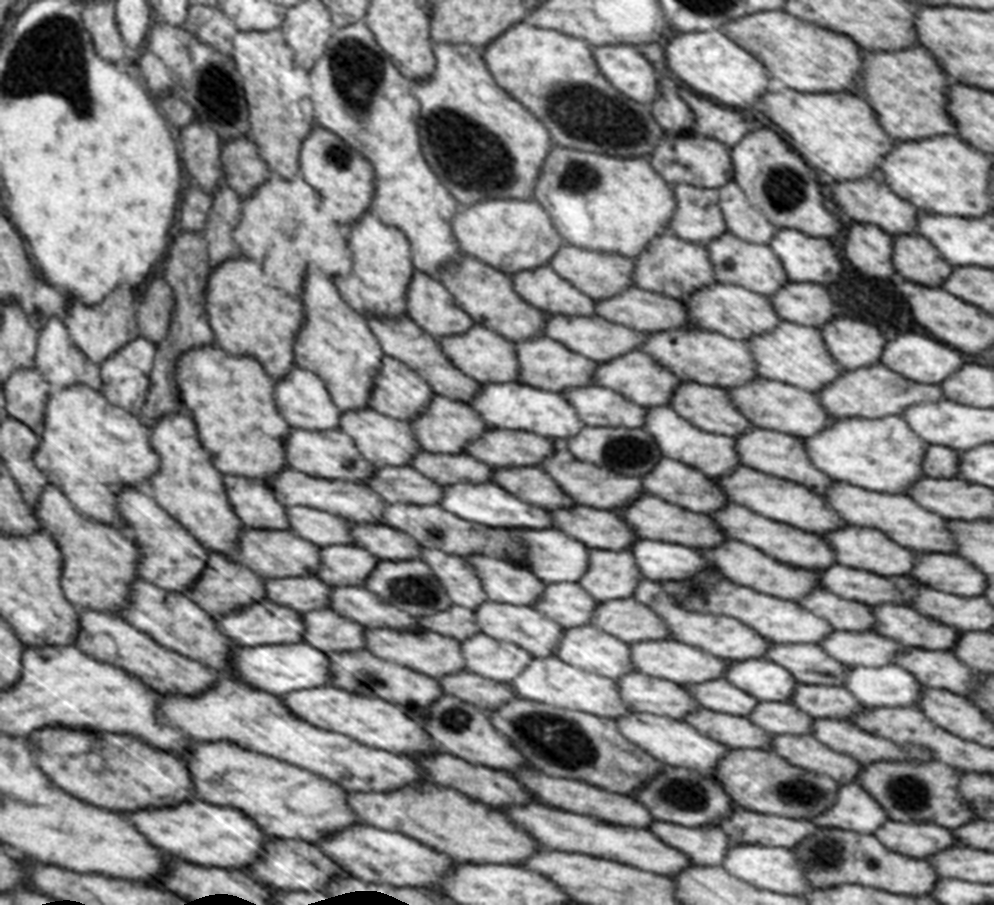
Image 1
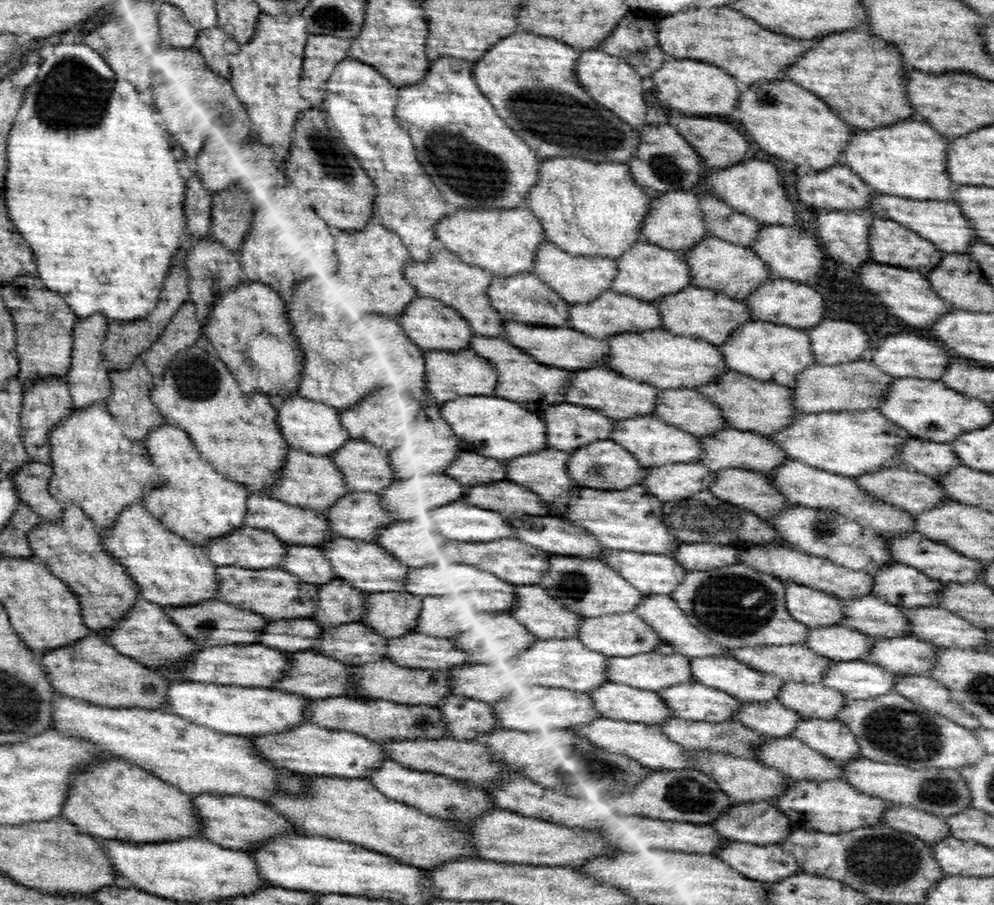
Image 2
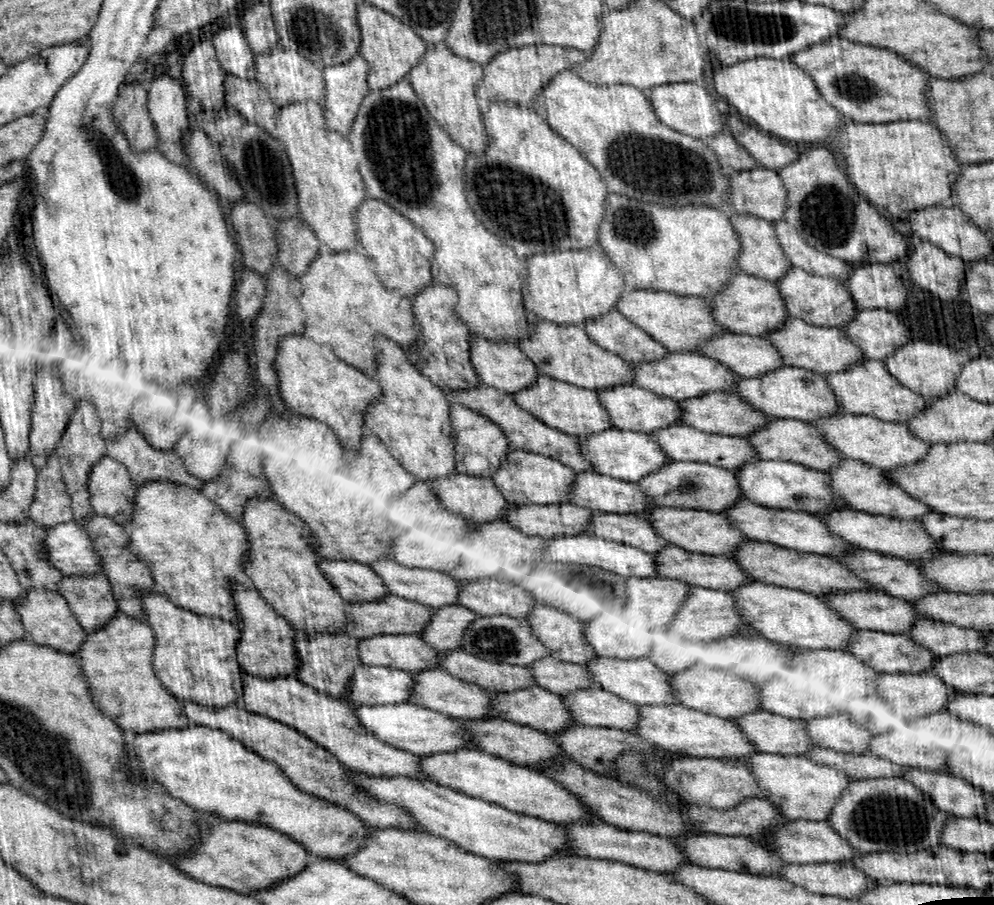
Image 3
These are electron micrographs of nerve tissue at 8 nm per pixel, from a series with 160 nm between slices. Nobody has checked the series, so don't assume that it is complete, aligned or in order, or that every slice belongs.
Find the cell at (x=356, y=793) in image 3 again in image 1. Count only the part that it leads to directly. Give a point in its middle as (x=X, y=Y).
(x=105, y=637)

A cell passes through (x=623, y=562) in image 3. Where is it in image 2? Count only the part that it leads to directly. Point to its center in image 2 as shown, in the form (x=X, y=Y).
(x=460, y=521)

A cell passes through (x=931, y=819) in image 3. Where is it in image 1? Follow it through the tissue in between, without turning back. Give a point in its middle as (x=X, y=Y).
(x=758, y=780)

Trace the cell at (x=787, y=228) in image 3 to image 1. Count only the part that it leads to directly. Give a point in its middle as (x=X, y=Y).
(x=742, y=220)

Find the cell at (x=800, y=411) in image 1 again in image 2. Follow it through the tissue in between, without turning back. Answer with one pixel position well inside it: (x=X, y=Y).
(x=747, y=404)

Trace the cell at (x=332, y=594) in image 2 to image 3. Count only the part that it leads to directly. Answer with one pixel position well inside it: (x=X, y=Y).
(x=444, y=631)

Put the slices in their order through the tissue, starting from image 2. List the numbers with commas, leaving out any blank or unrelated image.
2, 1, 3

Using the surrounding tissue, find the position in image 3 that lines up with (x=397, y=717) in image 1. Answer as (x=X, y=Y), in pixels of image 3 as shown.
(x=474, y=764)

